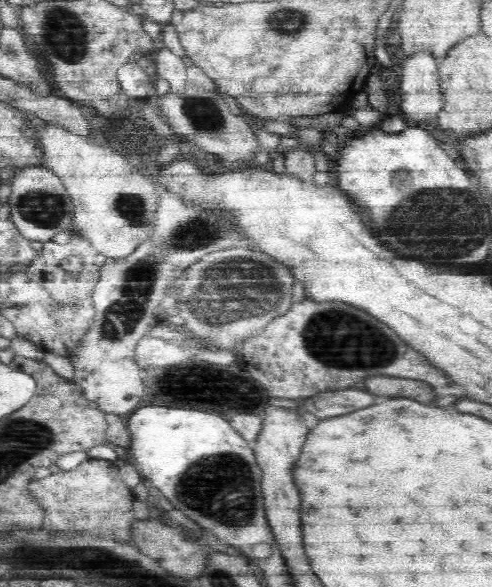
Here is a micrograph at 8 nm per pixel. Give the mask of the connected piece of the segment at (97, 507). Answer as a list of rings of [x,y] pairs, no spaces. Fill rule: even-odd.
[[[88,458],[73,470],[58,469],[44,478],[31,478],[25,486],[25,494],[44,511],[45,526],[52,530],[91,530],[94,534],[109,535],[110,538],[130,543],[129,527],[136,517],[132,508],[135,496],[119,476],[119,469],[113,461]]]

